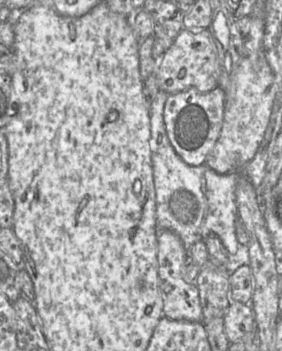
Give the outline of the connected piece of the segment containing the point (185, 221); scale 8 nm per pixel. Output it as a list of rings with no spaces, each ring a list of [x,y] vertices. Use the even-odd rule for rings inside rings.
[[[159,91],[150,107],[149,140],[153,179],[156,191],[157,231],[170,230],[181,239],[185,249],[209,235],[216,235],[230,255],[238,251],[239,242],[235,234],[238,217],[235,188],[238,173],[218,174],[206,164],[190,166],[176,153],[168,138],[164,123],[164,107],[169,94]]]

